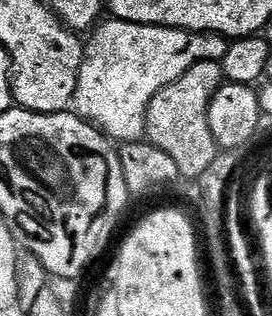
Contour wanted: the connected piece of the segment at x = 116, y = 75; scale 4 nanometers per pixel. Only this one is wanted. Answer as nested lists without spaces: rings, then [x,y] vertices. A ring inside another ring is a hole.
[[[109,16],[93,27],[88,38],[83,46],[77,87],[73,93],[72,105],[75,107],[76,113],[80,114],[86,122],[93,123],[106,138],[114,143],[142,141],[146,137],[147,108],[151,104],[151,100],[155,100],[155,92],[159,92],[163,88],[167,88],[167,84],[179,80],[179,76],[183,76],[183,72],[187,72],[187,68],[191,64],[189,53],[193,50],[194,35],[187,30],[135,24],[122,18]]]

